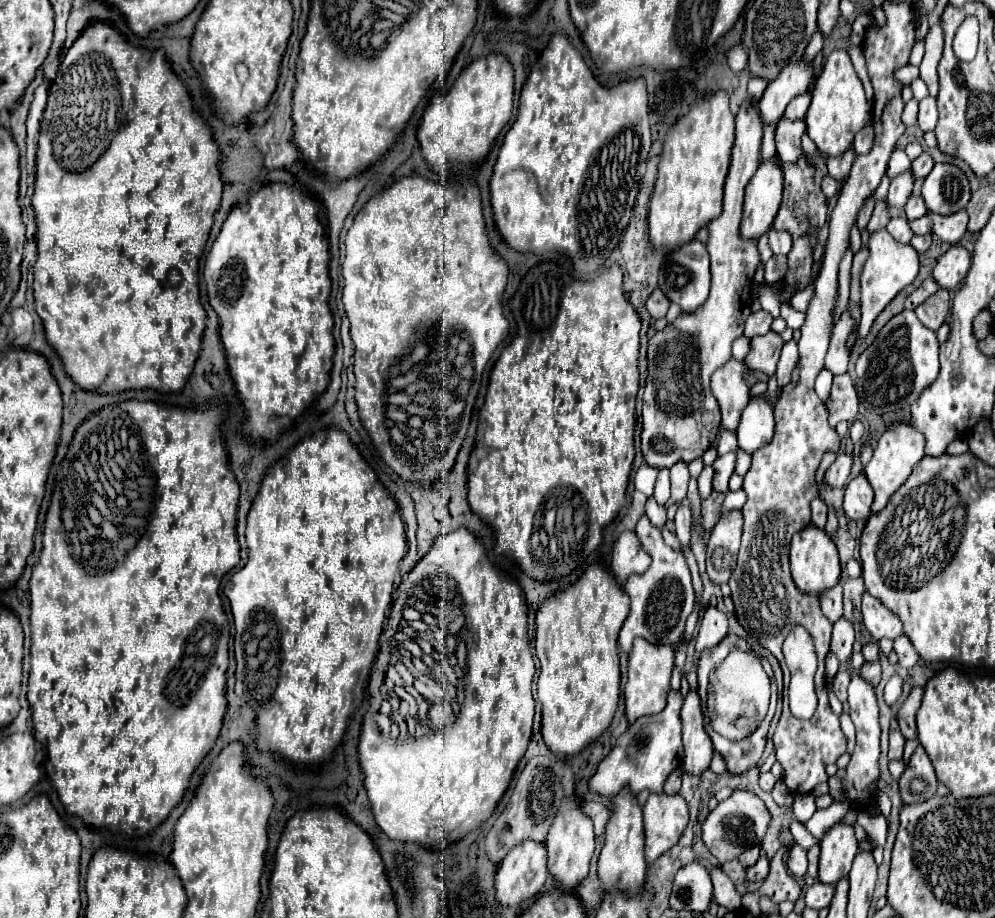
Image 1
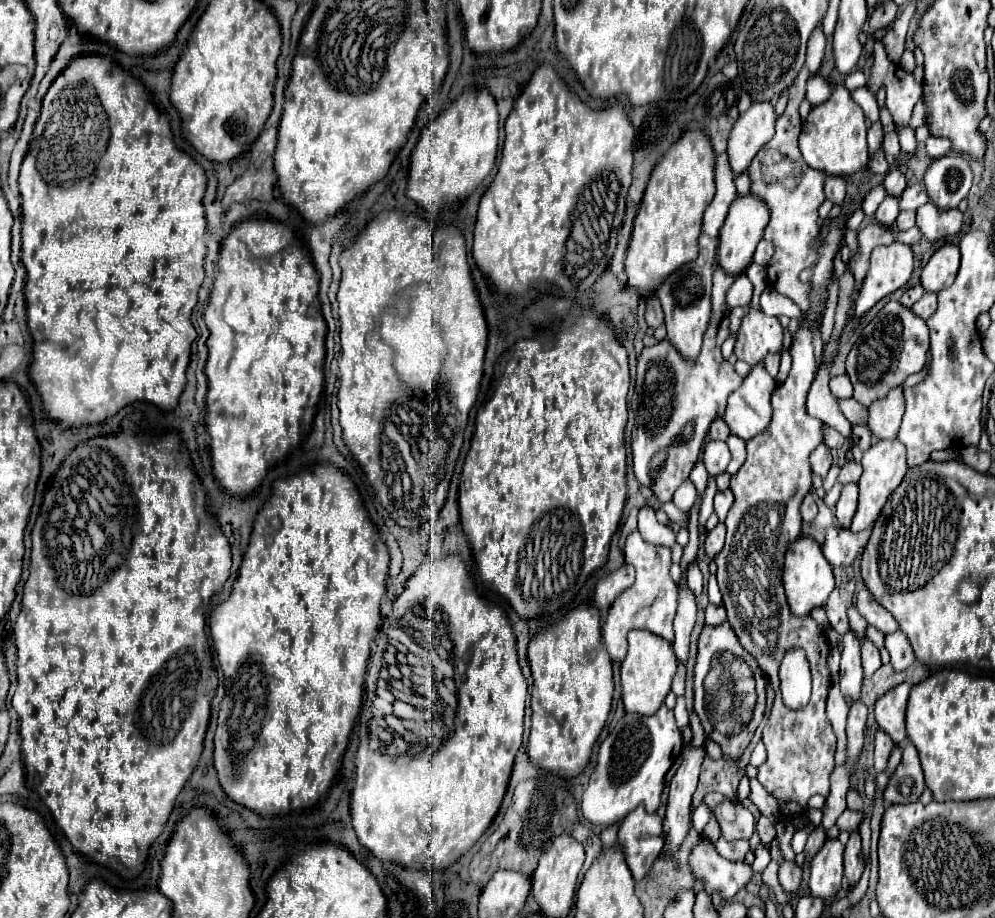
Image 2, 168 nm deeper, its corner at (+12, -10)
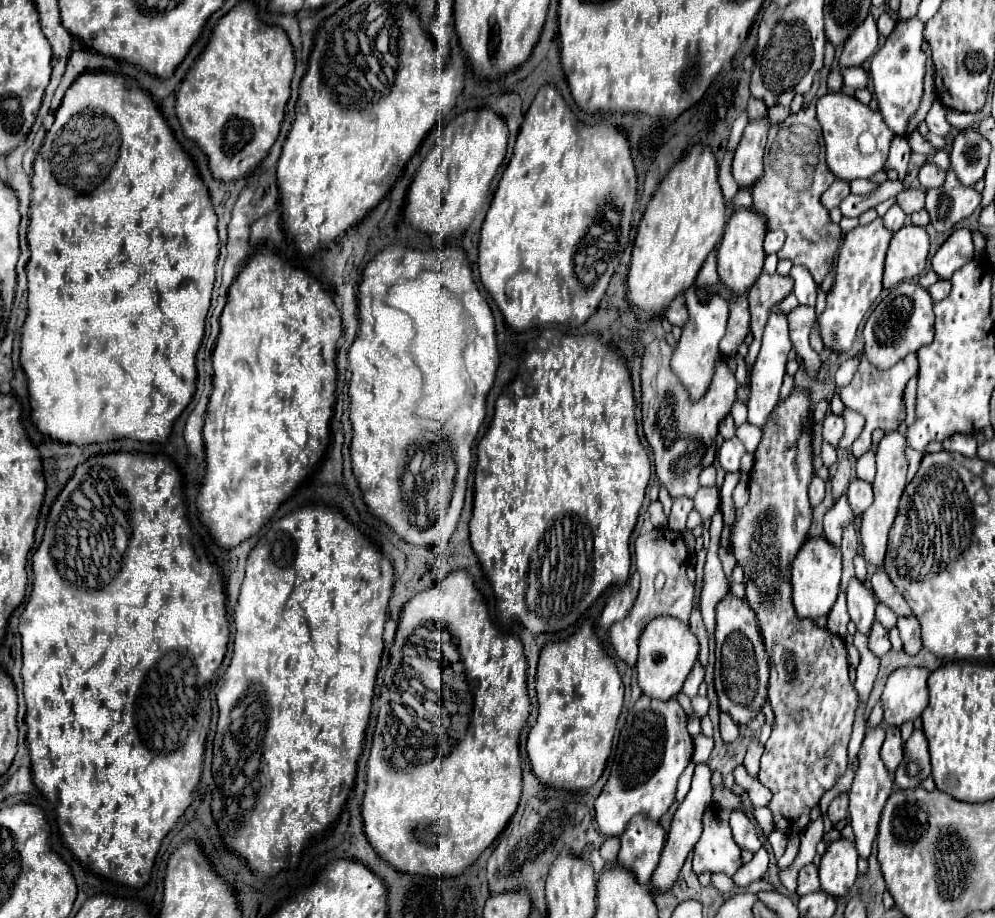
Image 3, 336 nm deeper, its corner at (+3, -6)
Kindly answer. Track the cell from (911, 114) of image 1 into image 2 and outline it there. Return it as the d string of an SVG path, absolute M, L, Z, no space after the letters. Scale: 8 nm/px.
M902 128L902 130L898 132L898 138L900 138L902 154L912 156L912 154L916 152L916 136L914 136L914 130L912 130L912 128Z

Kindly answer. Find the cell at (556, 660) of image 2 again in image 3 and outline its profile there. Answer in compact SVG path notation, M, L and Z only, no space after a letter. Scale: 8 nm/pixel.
M591 620L563 642L541 648L537 664L537 724L529 730L527 752L537 778L555 788L591 788L609 758L611 740L623 708L623 682L615 660L595 636Z

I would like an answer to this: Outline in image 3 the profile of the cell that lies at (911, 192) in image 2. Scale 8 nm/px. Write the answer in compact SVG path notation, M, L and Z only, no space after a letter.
M927 162L927 164L919 170L917 180L919 180L919 184L921 184L925 190L941 188L943 182L945 182L945 170L939 170L937 166L933 166L933 164Z

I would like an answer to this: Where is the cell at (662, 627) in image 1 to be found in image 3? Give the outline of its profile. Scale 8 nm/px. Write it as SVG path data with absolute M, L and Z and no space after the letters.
M651 530L647 534L637 536L637 540L635 540L635 564L637 564L637 570L641 574L639 596L637 596L633 608L627 612L627 616L623 620L615 622L611 626L611 630L609 630L609 642L611 642L613 650L615 650L615 654L621 660L625 660L629 666L635 666L635 662L637 662L637 638L639 638L643 626L649 620L653 620L657 616L673 616L673 618L677 618L677 620L681 620L685 624L689 622L689 614L693 610L693 584L685 576L687 560L689 560L689 552L687 552L687 546L683 542L683 534L679 534L679 532L673 532L673 530Z

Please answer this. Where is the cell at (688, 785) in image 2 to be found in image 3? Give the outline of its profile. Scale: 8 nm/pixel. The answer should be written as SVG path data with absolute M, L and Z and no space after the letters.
M697 764L695 772L693 772L693 780L691 780L691 790L687 792L685 800L679 804L679 808L677 808L677 812L673 816L671 830L667 834L667 842L665 842L659 866L657 866L657 870L655 870L653 878L651 878L653 892L669 890L673 886L673 882L677 880L677 874L679 874L687 854L693 850L693 846L697 844L697 840L701 836L701 818L703 818L703 812L711 804L713 804L713 798L711 798L711 770L709 770L707 764Z

